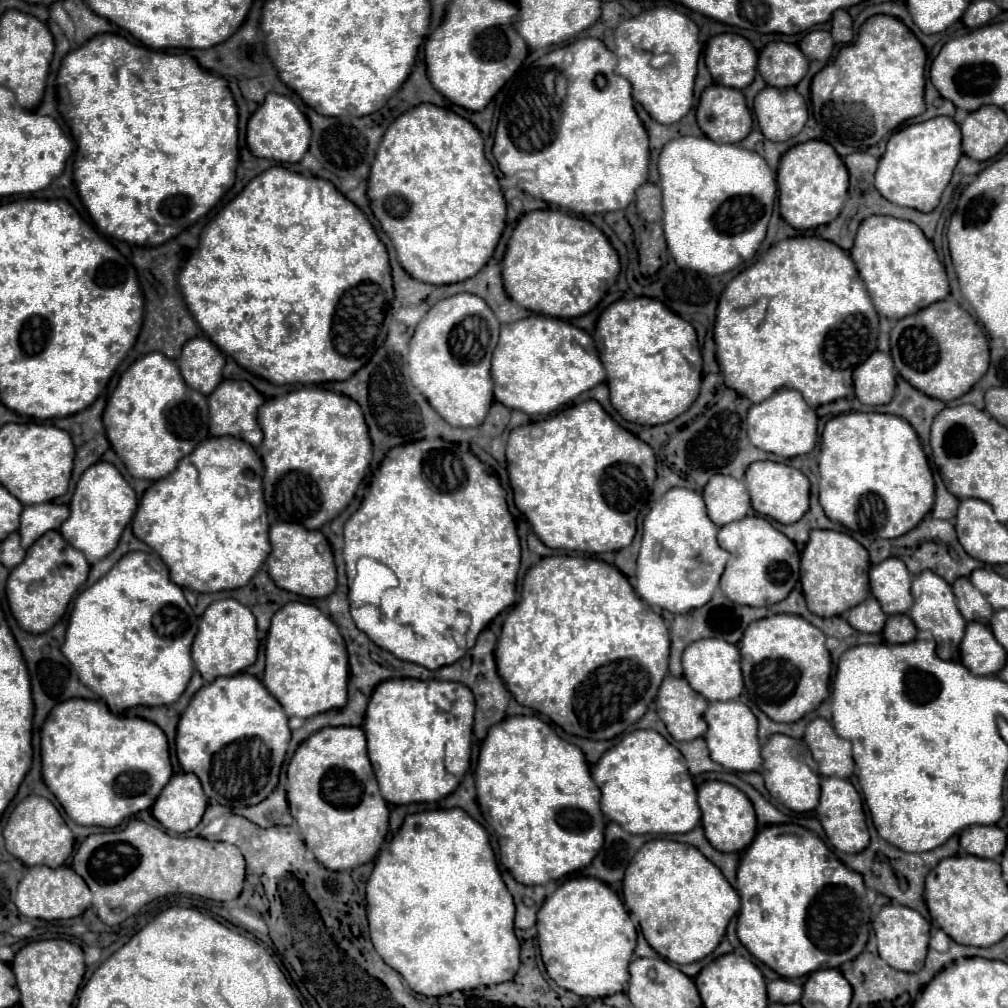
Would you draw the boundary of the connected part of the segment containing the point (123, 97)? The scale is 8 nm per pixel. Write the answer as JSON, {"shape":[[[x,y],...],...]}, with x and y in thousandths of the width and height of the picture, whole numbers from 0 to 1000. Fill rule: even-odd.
{"shape":[[[97,34],[87,40],[77,50],[71,50],[58,69],[57,93],[61,114],[71,127],[75,139],[75,155],[73,155],[73,181],[77,192],[91,214],[95,226],[111,234],[115,238],[123,238],[137,244],[159,244],[165,238],[179,232],[183,226],[192,222],[198,214],[202,214],[212,202],[215,202],[222,190],[231,185],[236,161],[236,109],[234,101],[228,93],[226,82],[220,75],[212,75],[196,65],[196,62],[187,54],[163,54],[159,50],[149,50],[145,46],[133,46],[123,36],[117,34]]]}

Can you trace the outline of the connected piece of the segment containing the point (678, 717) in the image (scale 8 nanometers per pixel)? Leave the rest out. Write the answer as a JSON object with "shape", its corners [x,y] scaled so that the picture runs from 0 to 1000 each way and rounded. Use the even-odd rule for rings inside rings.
{"shape":[[[661,671],[651,690],[651,706],[669,734],[688,734],[690,730],[698,730],[700,718],[696,708],[700,700],[702,700],[700,692],[688,687],[679,673],[671,673],[671,671]]]}

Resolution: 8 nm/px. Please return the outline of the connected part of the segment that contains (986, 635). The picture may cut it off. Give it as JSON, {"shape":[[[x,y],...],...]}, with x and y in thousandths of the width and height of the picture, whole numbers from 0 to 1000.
{"shape":[[[960,617],[958,629],[952,639],[954,659],[968,671],[988,669],[998,659],[996,643],[986,635],[980,621],[972,617]]]}

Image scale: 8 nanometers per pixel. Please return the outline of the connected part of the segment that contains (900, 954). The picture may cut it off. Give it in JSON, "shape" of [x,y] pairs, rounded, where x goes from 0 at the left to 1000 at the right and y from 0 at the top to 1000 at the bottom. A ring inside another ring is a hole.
{"shape":[[[879,897],[867,911],[865,919],[871,933],[871,946],[879,956],[897,964],[911,964],[917,958],[921,933],[923,933],[923,919],[913,909],[913,905],[893,897]]]}

